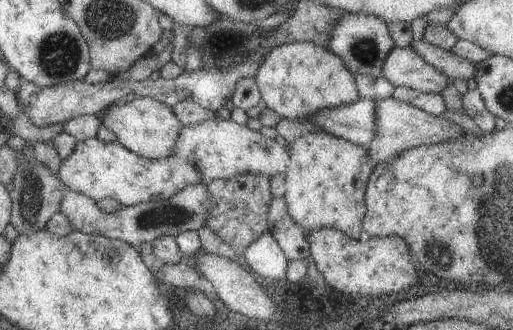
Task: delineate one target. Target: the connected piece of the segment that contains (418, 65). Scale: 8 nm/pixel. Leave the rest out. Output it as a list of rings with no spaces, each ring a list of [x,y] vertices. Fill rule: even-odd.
[[[395,47],[384,57],[382,77],[394,87],[406,86],[422,93],[440,93],[448,83],[453,83],[411,47]]]

